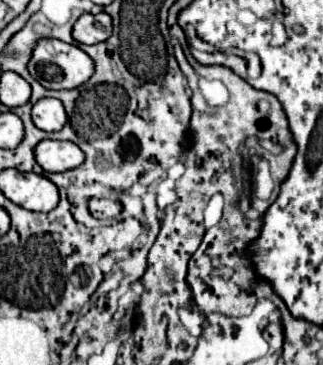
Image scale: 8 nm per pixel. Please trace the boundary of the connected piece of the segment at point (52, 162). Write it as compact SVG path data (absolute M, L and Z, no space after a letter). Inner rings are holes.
M44 139L36 149L32 149L32 153L44 171L66 171L84 161L84 153L72 141Z

